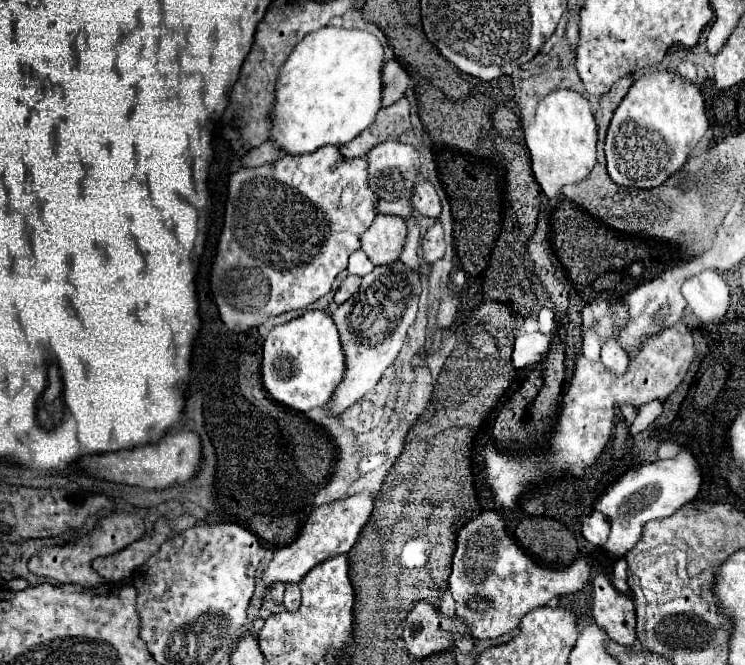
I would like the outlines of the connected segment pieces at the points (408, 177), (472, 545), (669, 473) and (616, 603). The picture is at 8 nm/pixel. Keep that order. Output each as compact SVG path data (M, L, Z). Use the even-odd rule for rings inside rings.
M388 140L388 142L374 146L368 152L366 158L368 158L370 186L374 188L374 192L378 192L380 198L384 198L388 202L394 202L394 200L400 200L400 198L412 200L414 184L416 184L418 170L420 170L420 154L414 146L402 144L402 142L396 142L396 140Z
M498 512L478 514L472 524L464 524L456 536L456 552L452 560L452 574L448 578L452 598L456 600L456 616L466 622L474 638L498 638L510 634L522 616L538 606L544 606L554 596L578 592L590 578L590 566L577 559L569 566L544 566L538 564L508 532L504 518ZM472 594L488 596L490 606L482 612L470 612L466 602Z
M682 448L678 456L668 460L632 468L600 498L598 510L608 516L612 524L610 538L606 542L606 550L614 556L624 556L640 538L642 526L648 520L658 520L674 514L680 506L694 500L700 492L700 464L688 448Z
M606 574L596 576L592 582L592 616L614 642L632 646L636 640L634 600L630 594L616 592Z

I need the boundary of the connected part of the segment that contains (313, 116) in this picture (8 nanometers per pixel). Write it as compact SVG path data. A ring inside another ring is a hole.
M324 26L308 34L280 68L272 138L288 154L314 152L324 144L346 144L364 132L382 108L384 46L368 30Z

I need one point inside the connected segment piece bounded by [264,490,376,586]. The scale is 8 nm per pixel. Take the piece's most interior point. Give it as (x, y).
(333, 528)

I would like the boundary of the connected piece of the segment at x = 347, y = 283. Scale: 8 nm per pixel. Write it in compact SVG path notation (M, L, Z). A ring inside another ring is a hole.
M348 276L348 278L342 282L342 286L338 288L338 292L336 292L336 296L334 296L334 302L336 302L336 304L344 304L348 298L352 298L352 296L358 292L360 284L362 284L362 276Z

